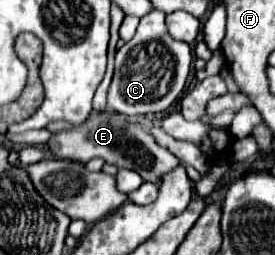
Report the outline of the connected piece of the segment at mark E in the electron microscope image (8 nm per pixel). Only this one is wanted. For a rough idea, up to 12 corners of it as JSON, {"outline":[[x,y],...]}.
{"outline":[[94,111],[72,131],[52,135],[58,159],[106,163],[150,183],[180,159],[140,123]]}

